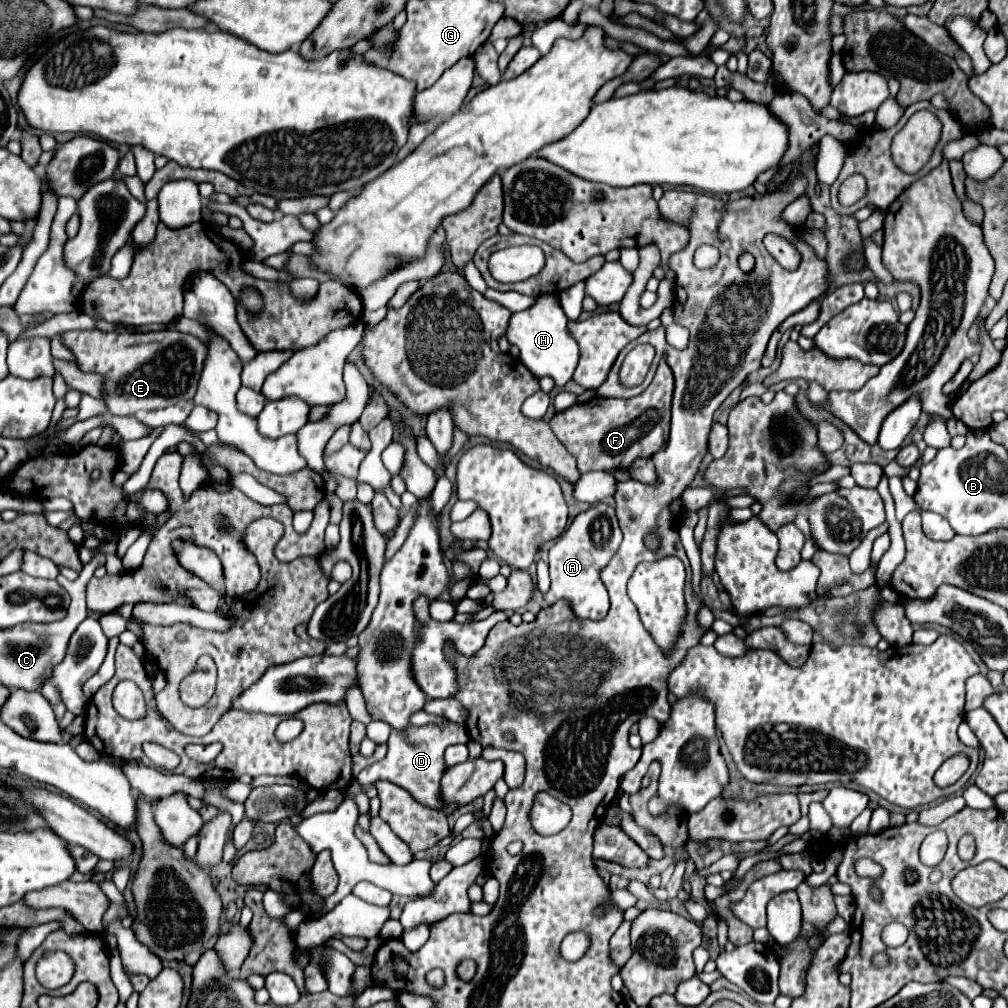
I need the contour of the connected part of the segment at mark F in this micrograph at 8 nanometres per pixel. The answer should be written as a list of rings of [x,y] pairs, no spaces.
[[[662,359],[650,387],[632,399],[592,397],[592,401],[578,403],[550,419],[554,435],[576,457],[580,473],[628,469],[640,457],[652,457],[664,449],[670,431],[670,407],[674,393],[674,377],[668,363]]]

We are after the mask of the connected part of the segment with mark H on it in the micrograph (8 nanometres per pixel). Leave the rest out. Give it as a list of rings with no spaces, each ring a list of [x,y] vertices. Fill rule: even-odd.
[[[540,295],[536,297],[536,303],[532,307],[514,313],[506,329],[508,341],[520,349],[520,361],[530,369],[530,373],[534,373],[536,377],[550,375],[558,387],[566,385],[572,379],[578,363],[578,345],[570,337],[566,323],[568,317],[562,311],[558,295]]]

